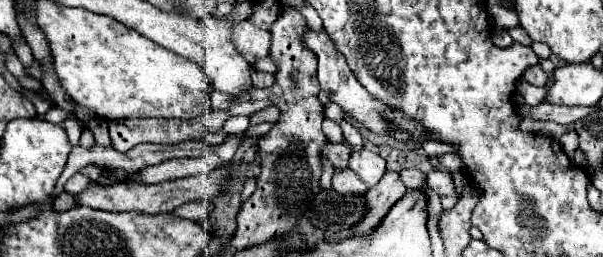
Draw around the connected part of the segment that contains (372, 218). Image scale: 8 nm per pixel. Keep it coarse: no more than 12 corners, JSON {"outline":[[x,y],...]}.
{"outline":[[385,171],[365,193],[371,199],[367,219],[351,235],[377,227],[407,189],[399,173]]}

